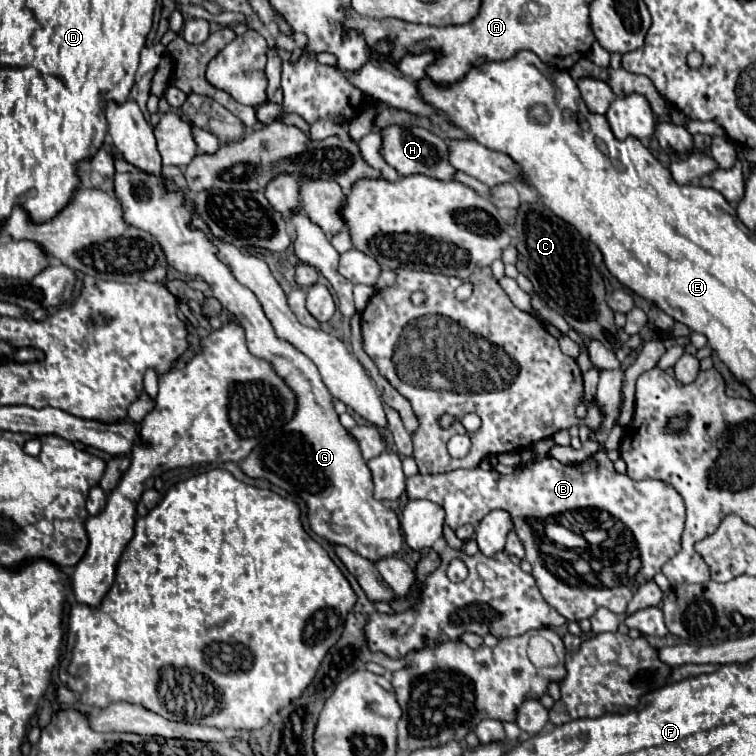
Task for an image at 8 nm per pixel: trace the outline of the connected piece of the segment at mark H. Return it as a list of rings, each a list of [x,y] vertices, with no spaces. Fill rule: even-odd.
[[[391,124],[381,130],[381,140],[381,156],[403,176],[425,174],[437,180],[451,180],[455,174],[455,168],[447,162],[447,142],[421,126],[405,128],[399,124]]]

